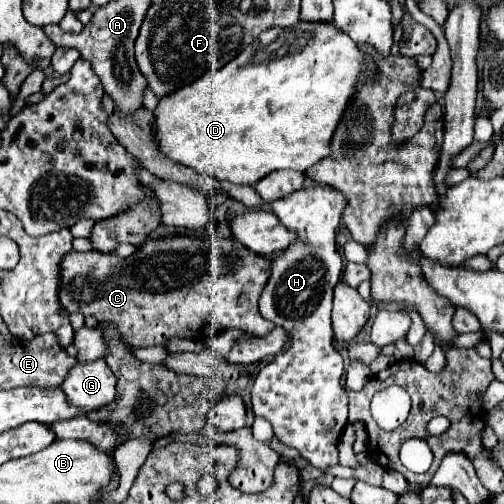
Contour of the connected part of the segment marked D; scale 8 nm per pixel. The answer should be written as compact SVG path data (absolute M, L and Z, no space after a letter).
M300 21L292 29L268 29L258 37L258 43L250 43L234 61L216 73L206 73L160 97L152 121L154 141L172 161L236 185L256 185L262 177L278 169L304 173L310 165L326 157L326 145L364 69L370 77L376 75L372 59L360 57L358 45L332 23Z

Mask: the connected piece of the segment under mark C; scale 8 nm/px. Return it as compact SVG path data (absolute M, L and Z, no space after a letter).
M166 237L166 239L146 239L138 253L128 259L118 257L116 253L98 253L98 251L70 251L60 261L60 287L58 303L68 313L92 315L100 323L114 323L122 341L128 347L166 347L164 339L210 339L226 329L238 327L256 335L268 335L274 325L266 321L258 311L258 297L266 277L270 277L270 261L250 253L250 249L240 249L238 241L232 237L208 241L196 237Z

